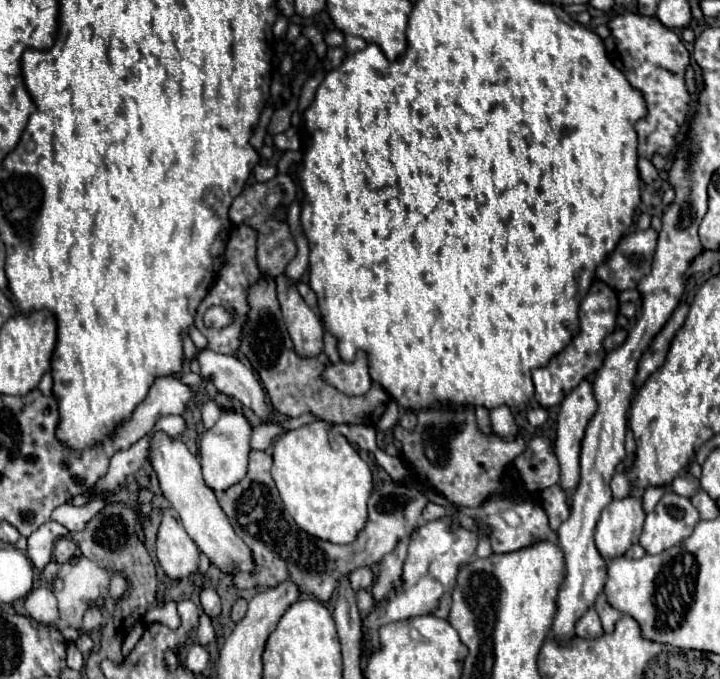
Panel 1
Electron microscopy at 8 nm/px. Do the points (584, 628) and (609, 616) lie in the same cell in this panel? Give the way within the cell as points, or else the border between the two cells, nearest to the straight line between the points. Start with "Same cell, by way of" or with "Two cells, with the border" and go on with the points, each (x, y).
Two cells, with the border (594, 606), (594, 609), (598, 612), (598, 615), (600, 616), (600, 621), (602, 622), (602, 627), (604, 628), (605, 634)

